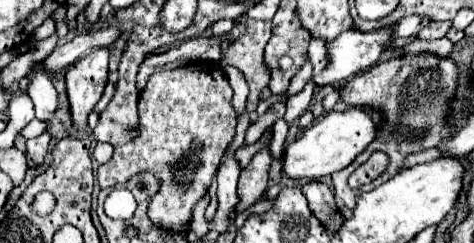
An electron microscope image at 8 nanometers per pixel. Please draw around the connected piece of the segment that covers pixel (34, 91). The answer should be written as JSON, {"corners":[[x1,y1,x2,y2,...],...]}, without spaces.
{"corners":[[34,65,32,69,36,69,36,75,32,77,32,83,28,85,28,95,34,101,36,119,50,123,52,121,52,113,54,113,54,109,58,105,56,89,54,89,48,73,40,71,38,65]]}

